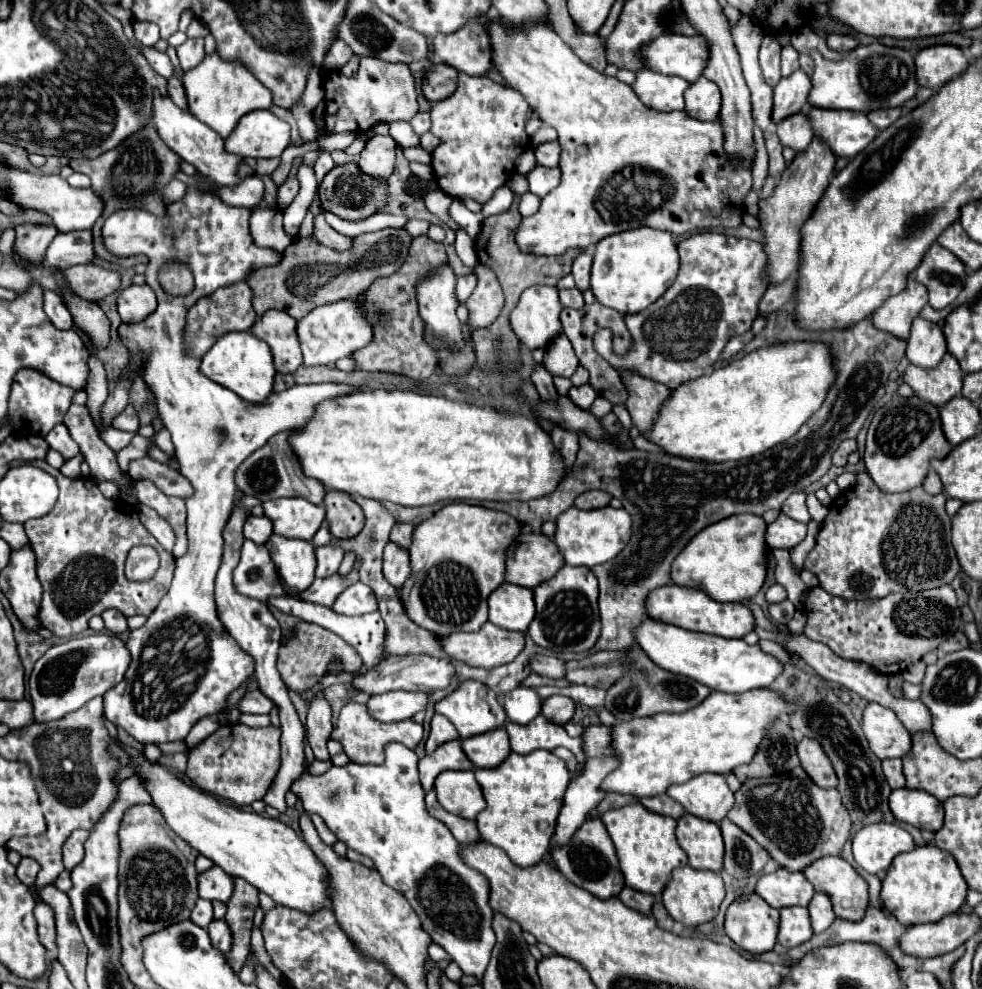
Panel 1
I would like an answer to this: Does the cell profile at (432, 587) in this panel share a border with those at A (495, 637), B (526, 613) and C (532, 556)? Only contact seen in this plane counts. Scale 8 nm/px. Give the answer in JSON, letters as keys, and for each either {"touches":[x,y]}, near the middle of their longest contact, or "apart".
{"A":{"touches":[463,631]},"B":{"touches":[488,597]},"C":{"touches":[505,560]}}

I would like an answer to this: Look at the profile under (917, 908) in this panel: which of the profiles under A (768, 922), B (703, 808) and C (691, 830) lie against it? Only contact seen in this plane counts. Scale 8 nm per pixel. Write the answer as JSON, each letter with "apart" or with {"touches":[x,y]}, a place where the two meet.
{"A":"apart","B":"apart","C":"apart"}

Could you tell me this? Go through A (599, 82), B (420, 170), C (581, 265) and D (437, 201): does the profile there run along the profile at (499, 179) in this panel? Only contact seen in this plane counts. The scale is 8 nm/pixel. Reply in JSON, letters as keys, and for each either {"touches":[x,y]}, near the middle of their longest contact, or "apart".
{"A":{"touches":[522,96]},"B":{"touches":[433,170]},"C":"apart","D":{"touches":[444,191]}}

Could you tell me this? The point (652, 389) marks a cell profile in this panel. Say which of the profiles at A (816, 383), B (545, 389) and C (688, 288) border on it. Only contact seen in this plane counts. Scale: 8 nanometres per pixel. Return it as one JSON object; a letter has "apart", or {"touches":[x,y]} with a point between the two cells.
{"A":{"touches":[658,412]},"B":"apart","C":{"touches":[647,377]}}

